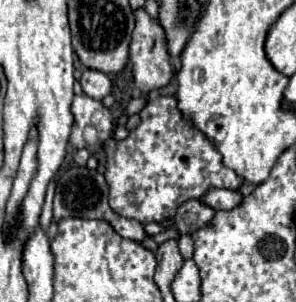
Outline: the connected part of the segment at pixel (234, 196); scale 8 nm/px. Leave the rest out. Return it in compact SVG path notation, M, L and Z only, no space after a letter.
M214 188L206 196L202 196L202 202L212 206L214 210L232 210L232 208L240 206L242 200L244 200L242 194L236 190L218 190L218 188Z

